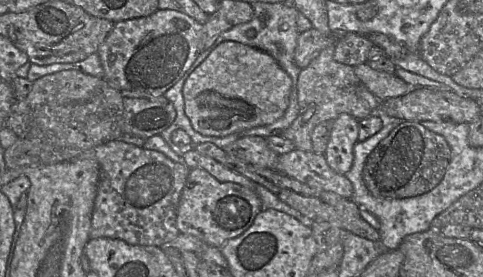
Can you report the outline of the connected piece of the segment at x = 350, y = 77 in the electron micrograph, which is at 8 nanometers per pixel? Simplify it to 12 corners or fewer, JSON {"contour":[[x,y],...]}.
{"contour":[[323,49],[297,81],[299,114],[281,136],[313,151],[315,126],[380,103],[352,66]]}

